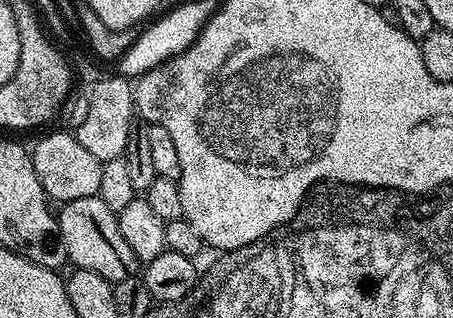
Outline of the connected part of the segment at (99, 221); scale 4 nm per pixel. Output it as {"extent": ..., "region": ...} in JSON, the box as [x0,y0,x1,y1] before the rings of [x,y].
{"extent":[56,196,140,284],"region":[[[95,196],[72,200],[57,211],[56,217],[71,267],[96,272],[96,276],[104,276],[104,280],[111,284],[128,280],[139,273],[140,263],[132,248],[128,248],[128,243],[124,241],[118,215],[115,210],[108,208],[108,204],[104,204],[102,198]]]}

